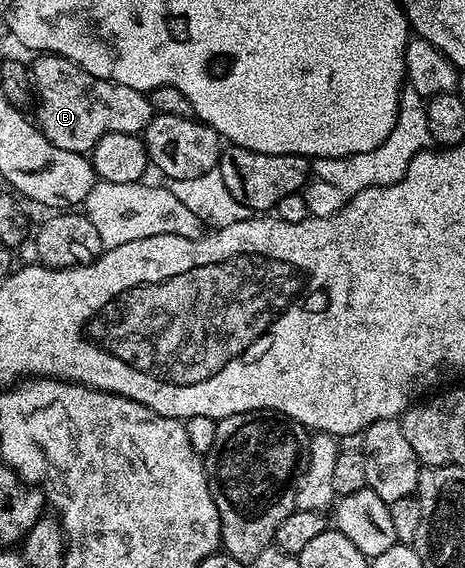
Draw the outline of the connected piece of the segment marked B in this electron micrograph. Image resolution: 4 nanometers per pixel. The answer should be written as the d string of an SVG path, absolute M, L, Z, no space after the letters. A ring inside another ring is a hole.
M44 53L37 59L30 67L34 76L34 119L40 132L58 149L88 153L106 133L140 135L150 125L154 112L145 92L94 77L62 55Z

